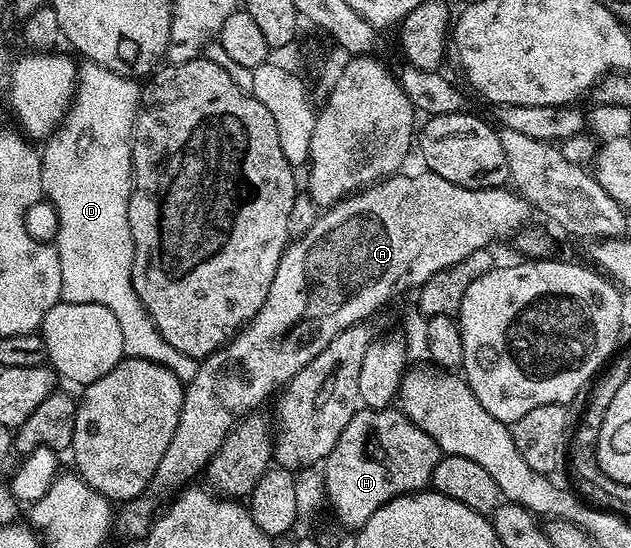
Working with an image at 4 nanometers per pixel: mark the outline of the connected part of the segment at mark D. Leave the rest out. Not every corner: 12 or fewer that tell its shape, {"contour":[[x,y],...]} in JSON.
{"contour":[[79,66],[42,145],[61,298],[110,307],[125,357],[180,381],[132,282],[141,86]]}

